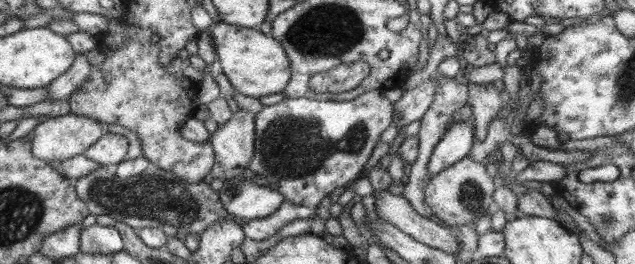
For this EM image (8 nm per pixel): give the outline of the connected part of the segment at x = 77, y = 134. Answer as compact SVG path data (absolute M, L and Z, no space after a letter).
M79 114L50 117L33 129L32 153L47 163L72 160L101 140L109 129L107 124Z

